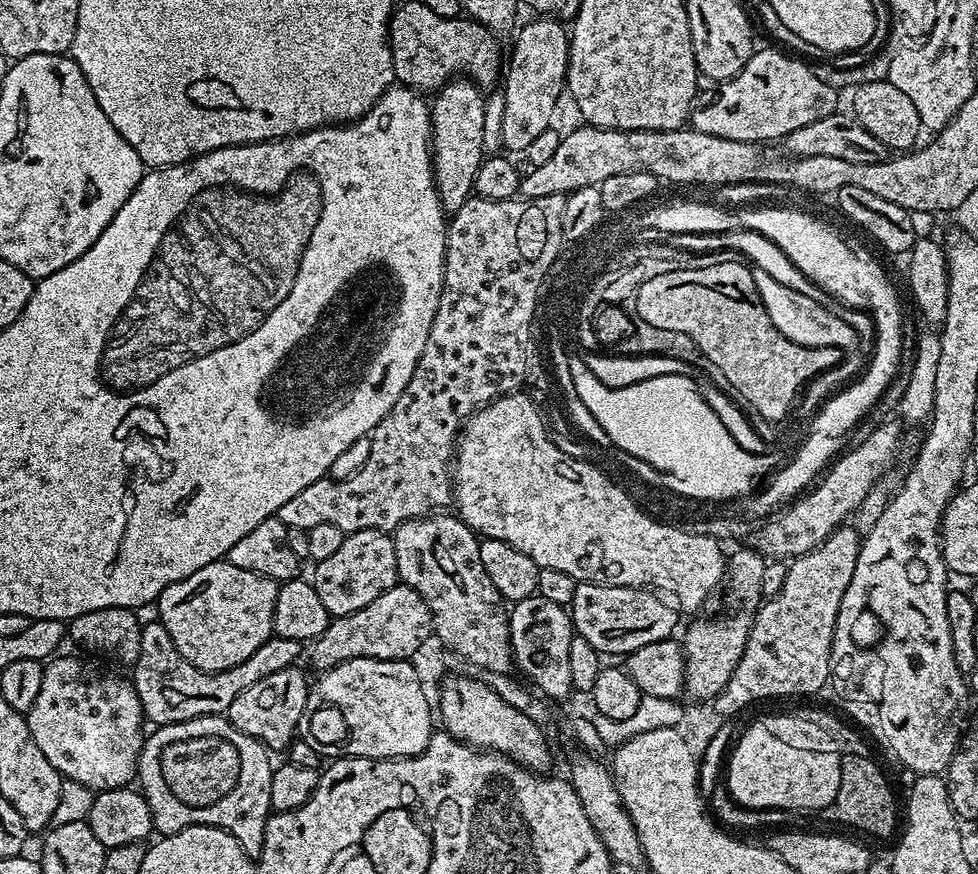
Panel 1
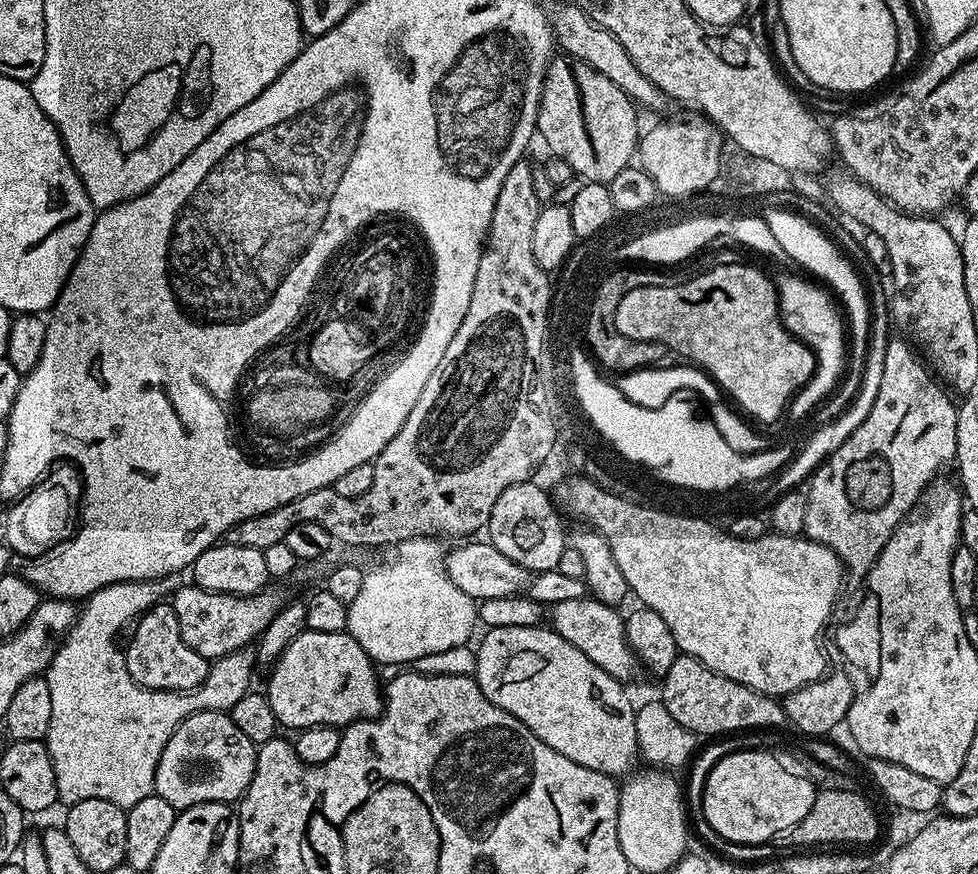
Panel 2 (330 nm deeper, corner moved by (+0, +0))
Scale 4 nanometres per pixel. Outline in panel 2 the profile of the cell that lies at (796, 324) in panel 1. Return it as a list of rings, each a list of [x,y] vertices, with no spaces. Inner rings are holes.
[[[777,275],[774,283],[776,301],[780,304],[780,320],[796,339],[804,341],[812,349],[812,355],[816,358],[816,371],[813,372],[811,380],[795,395],[799,398],[800,404],[811,404],[815,409],[817,406],[812,403],[812,400],[820,404],[816,396],[824,400],[840,376],[840,367],[844,364],[846,324],[842,319],[842,312],[837,301],[819,283],[808,278],[805,279],[803,280],[800,276],[779,277]]]

